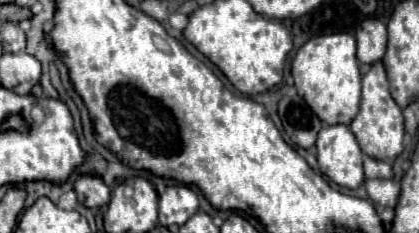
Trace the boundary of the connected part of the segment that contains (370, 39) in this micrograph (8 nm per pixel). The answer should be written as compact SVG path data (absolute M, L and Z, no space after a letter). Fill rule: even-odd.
M367 18L361 22L355 32L357 38L357 60L363 64L379 62L385 54L387 46L387 26L375 18Z

